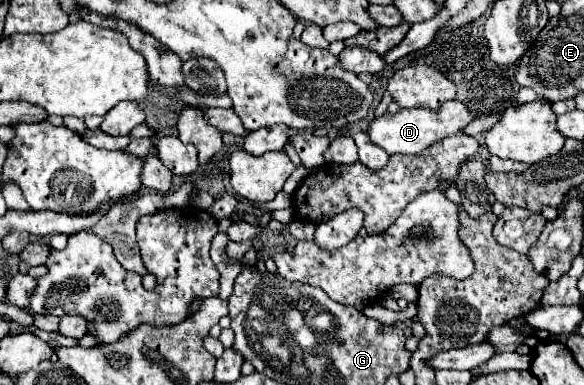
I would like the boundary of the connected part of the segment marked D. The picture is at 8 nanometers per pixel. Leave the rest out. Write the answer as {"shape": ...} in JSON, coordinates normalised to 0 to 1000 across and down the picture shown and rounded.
{"shape":[[[771,260],[750,291],[729,281],[699,281],[699,286],[688,281],[678,296],[658,296],[651,306],[640,306],[640,317],[630,327],[630,348],[637,369],[654,379],[664,400],[719,400],[723,390],[736,384],[743,369],[753,369],[767,353],[788,353],[791,338],[812,306],[815,301],[798,281],[795,265]]]}

